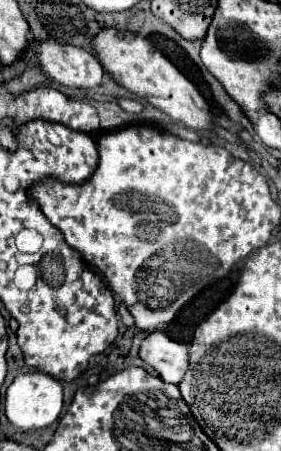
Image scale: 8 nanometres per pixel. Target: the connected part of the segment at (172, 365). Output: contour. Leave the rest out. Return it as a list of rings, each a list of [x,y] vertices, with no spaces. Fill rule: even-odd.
[[[150,332],[142,344],[138,356],[148,362],[164,382],[178,384],[186,372],[188,346],[170,340],[164,332]]]

